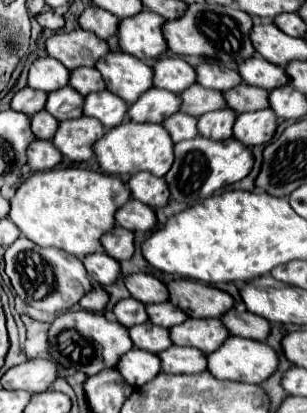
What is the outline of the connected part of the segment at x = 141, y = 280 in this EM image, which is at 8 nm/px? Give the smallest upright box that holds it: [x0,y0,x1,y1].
[125,273,169,305]

